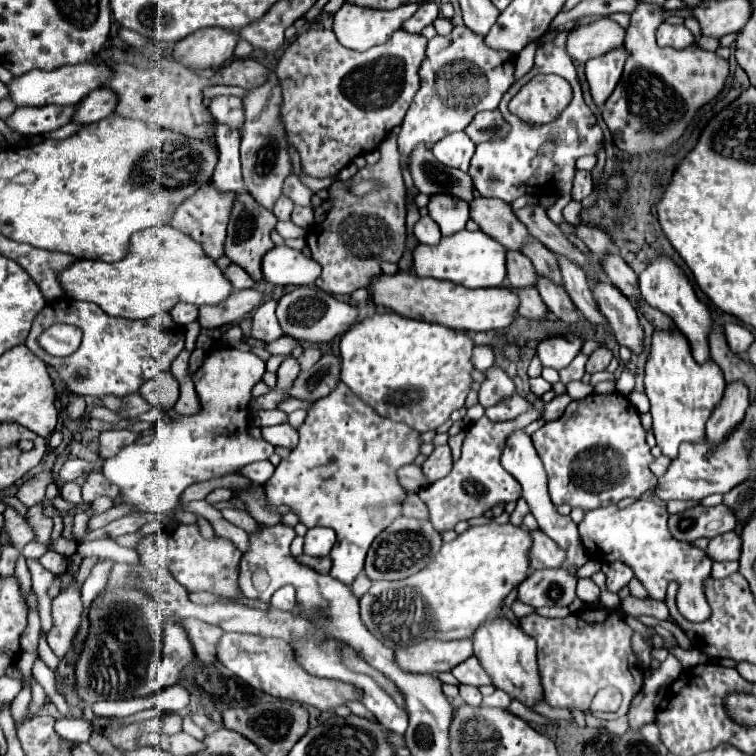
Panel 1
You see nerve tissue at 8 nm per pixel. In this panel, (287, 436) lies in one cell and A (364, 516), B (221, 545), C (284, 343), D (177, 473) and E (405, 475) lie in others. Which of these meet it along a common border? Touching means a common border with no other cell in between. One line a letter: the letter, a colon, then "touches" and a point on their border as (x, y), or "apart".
A: touches (297, 441)
B: apart
C: apart
D: touches (268, 441)
E: apart

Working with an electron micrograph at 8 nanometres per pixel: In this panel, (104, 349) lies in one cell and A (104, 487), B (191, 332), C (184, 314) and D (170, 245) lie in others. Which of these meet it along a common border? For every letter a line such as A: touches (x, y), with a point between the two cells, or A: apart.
A: apart
B: touches (183, 337)
C: touches (174, 320)
D: touches (111, 315)

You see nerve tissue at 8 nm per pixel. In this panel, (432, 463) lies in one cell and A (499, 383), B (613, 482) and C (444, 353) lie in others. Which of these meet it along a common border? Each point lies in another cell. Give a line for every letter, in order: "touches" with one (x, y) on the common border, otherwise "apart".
A: apart
B: apart
C: apart

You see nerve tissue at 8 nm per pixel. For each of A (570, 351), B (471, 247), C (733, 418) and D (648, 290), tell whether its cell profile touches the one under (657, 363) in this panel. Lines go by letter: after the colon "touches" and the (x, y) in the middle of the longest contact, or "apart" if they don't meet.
A: apart
B: apart
C: touches (713, 409)
D: touches (690, 346)

